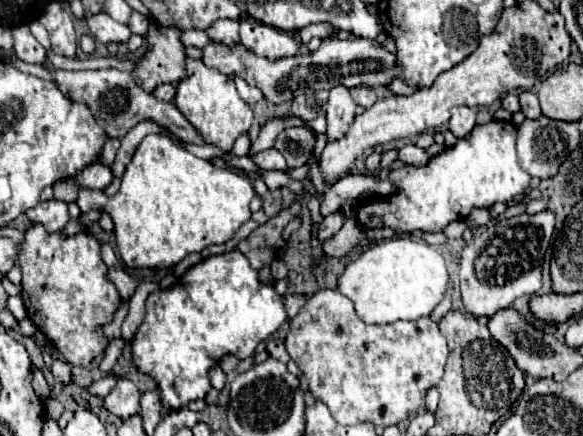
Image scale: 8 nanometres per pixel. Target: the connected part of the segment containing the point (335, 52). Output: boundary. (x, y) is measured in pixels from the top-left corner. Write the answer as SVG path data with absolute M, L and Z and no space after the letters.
M337 36L325 38L319 46L319 50L309 52L305 56L285 56L283 60L267 60L265 56L255 56L249 48L243 48L243 44L227 46L219 42L209 42L203 50L203 64L207 68L215 68L223 72L225 76L235 74L237 78L243 78L249 86L257 86L263 92L263 98L273 104L283 104L293 100L299 90L313 88L313 90L331 90L335 84L343 84L347 88L353 86L383 86L389 84L393 78L399 76L401 68L395 64L395 54L387 52L383 46L375 44L375 40L367 38L347 38L339 40Z

